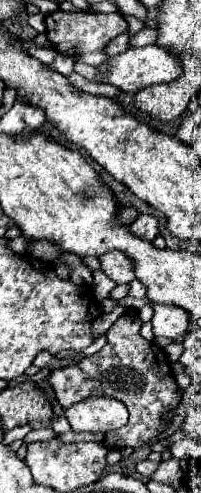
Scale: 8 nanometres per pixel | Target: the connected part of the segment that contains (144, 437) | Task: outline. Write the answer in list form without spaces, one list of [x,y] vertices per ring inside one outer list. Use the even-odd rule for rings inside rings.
[[[133,308],[125,310],[115,320],[115,324],[109,328],[109,332],[107,332],[107,344],[97,354],[87,356],[87,358],[83,358],[77,364],[71,364],[71,366],[65,366],[65,368],[57,368],[57,370],[53,370],[49,374],[49,384],[55,390],[55,396],[57,396],[59,404],[63,406],[63,410],[71,408],[79,400],[87,400],[87,398],[93,398],[93,396],[109,396],[109,398],[115,398],[115,400],[119,400],[119,402],[123,402],[127,406],[127,410],[129,410],[129,422],[120,429],[112,430],[105,434],[103,444],[109,449],[121,450],[121,448],[127,448],[127,446],[129,448],[141,448],[147,442],[155,440],[161,434],[161,416],[163,416],[163,412],[171,408],[171,414],[173,414],[175,406],[179,404],[179,400],[183,396],[177,390],[171,364],[169,364],[167,356],[163,356],[163,350],[157,344],[155,344],[155,350],[153,350],[153,342],[145,340],[139,334],[141,324],[143,322],[141,322],[137,310],[133,310]]]

